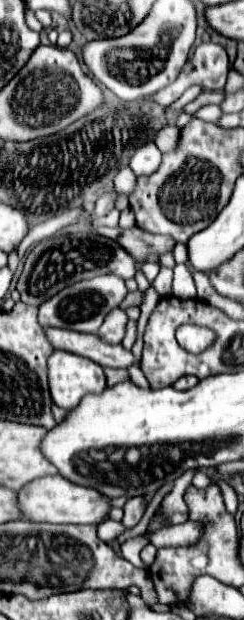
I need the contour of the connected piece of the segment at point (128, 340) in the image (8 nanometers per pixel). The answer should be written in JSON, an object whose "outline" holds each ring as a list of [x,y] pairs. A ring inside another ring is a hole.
{"outline":[[[131,321],[127,323],[127,333],[125,333],[125,339],[123,339],[123,347],[125,349],[131,349],[137,341],[137,321]]]}

